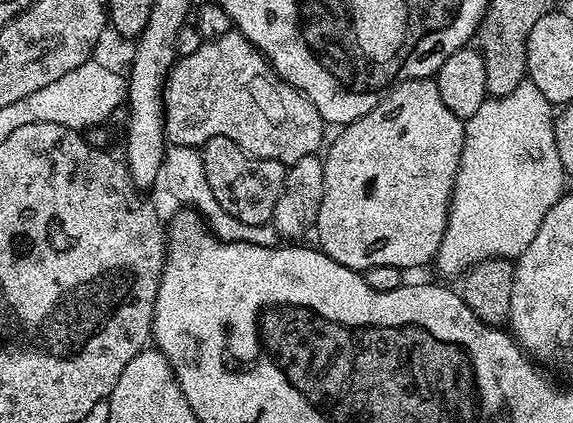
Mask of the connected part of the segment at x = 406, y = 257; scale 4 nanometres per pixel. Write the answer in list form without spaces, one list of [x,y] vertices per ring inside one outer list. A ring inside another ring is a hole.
[[[429,77],[427,79],[408,79],[405,83],[397,83],[381,98],[378,105],[374,105],[374,109],[370,109],[370,113],[366,113],[361,119],[355,119],[352,123],[343,124],[340,136],[336,140],[329,142],[326,147],[326,152],[323,156],[324,161],[324,188],[322,189],[322,205],[318,209],[318,217],[316,218],[316,226],[314,228],[314,235],[320,238],[318,242],[319,250],[324,254],[329,255],[334,261],[338,261],[338,265],[346,265],[351,271],[359,271],[363,273],[366,269],[370,269],[374,265],[394,265],[401,269],[409,269],[408,267],[424,267],[433,262],[438,253],[438,249],[442,245],[442,237],[446,231],[446,225],[448,224],[448,206],[452,203],[452,186],[456,180],[456,174],[458,173],[458,165],[462,161],[462,145],[464,144],[464,120],[454,117],[454,113],[450,113],[450,109],[446,109],[446,104],[443,103],[441,95],[438,93],[438,85],[435,78]]]

